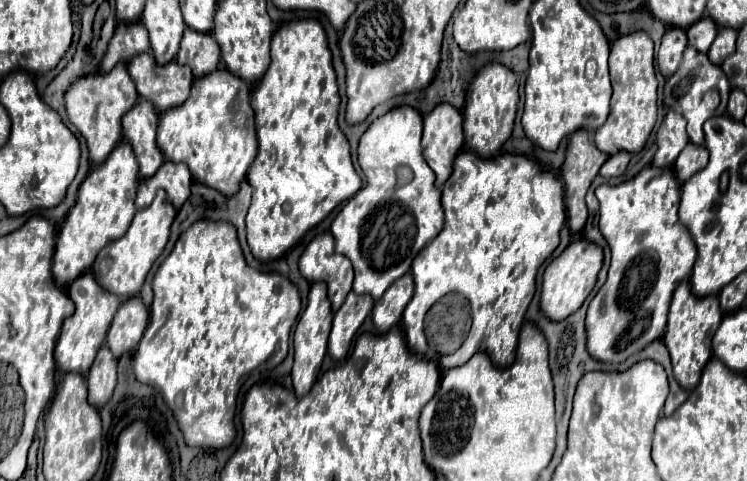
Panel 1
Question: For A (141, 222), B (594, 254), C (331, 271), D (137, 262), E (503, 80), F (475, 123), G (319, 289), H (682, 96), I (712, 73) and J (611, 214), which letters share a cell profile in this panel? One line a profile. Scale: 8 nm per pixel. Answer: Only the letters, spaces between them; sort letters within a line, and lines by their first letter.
A D
B
C
E F
G
H I
J

